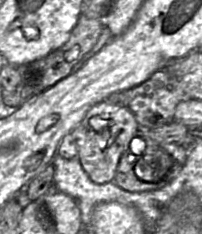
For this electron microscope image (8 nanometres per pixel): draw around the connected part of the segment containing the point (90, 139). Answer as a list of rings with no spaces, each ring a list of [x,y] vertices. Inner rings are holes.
[[[102,101],[87,111],[83,120],[71,133],[77,144],[80,163],[94,183],[104,184],[114,180],[120,158],[129,149],[130,142],[138,129],[139,124],[128,107],[117,106],[107,101]],[[93,117],[99,117],[109,121],[108,130],[110,137],[108,141],[104,140],[103,136],[100,135],[101,133],[95,131],[90,126],[90,119]]]

